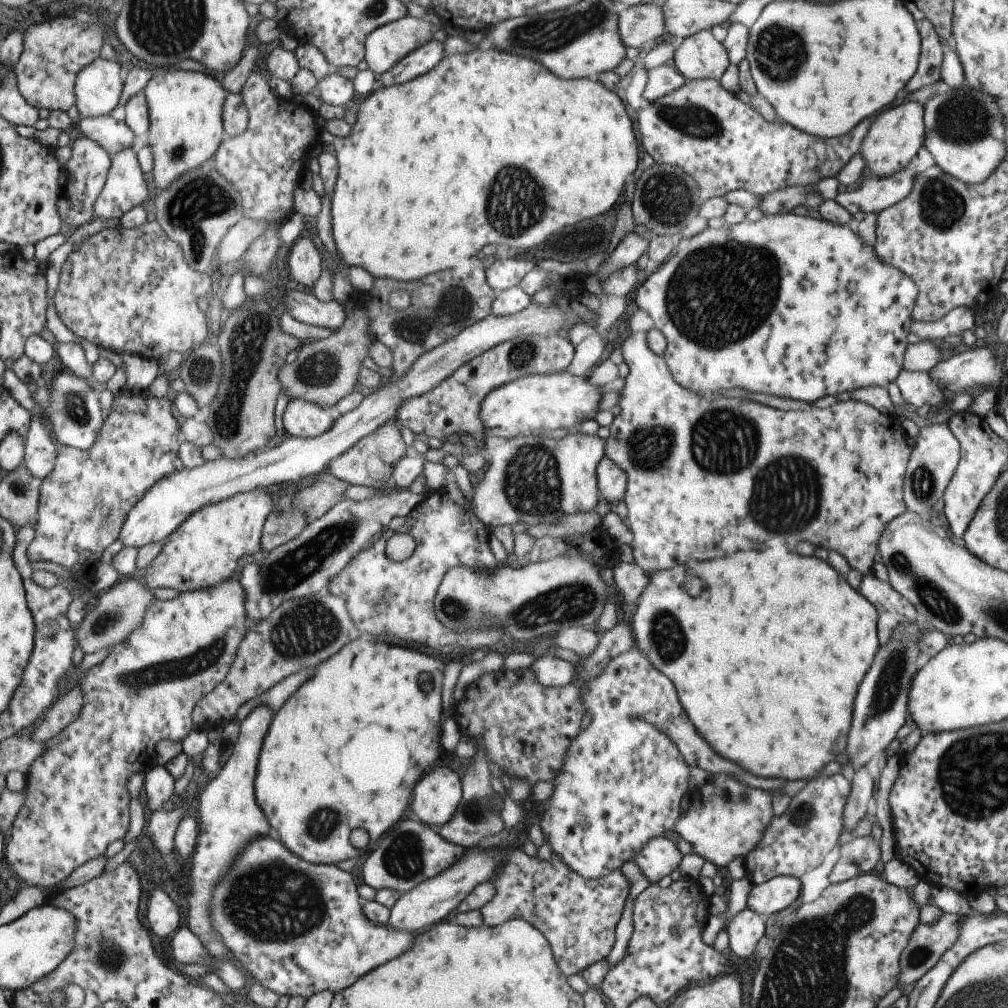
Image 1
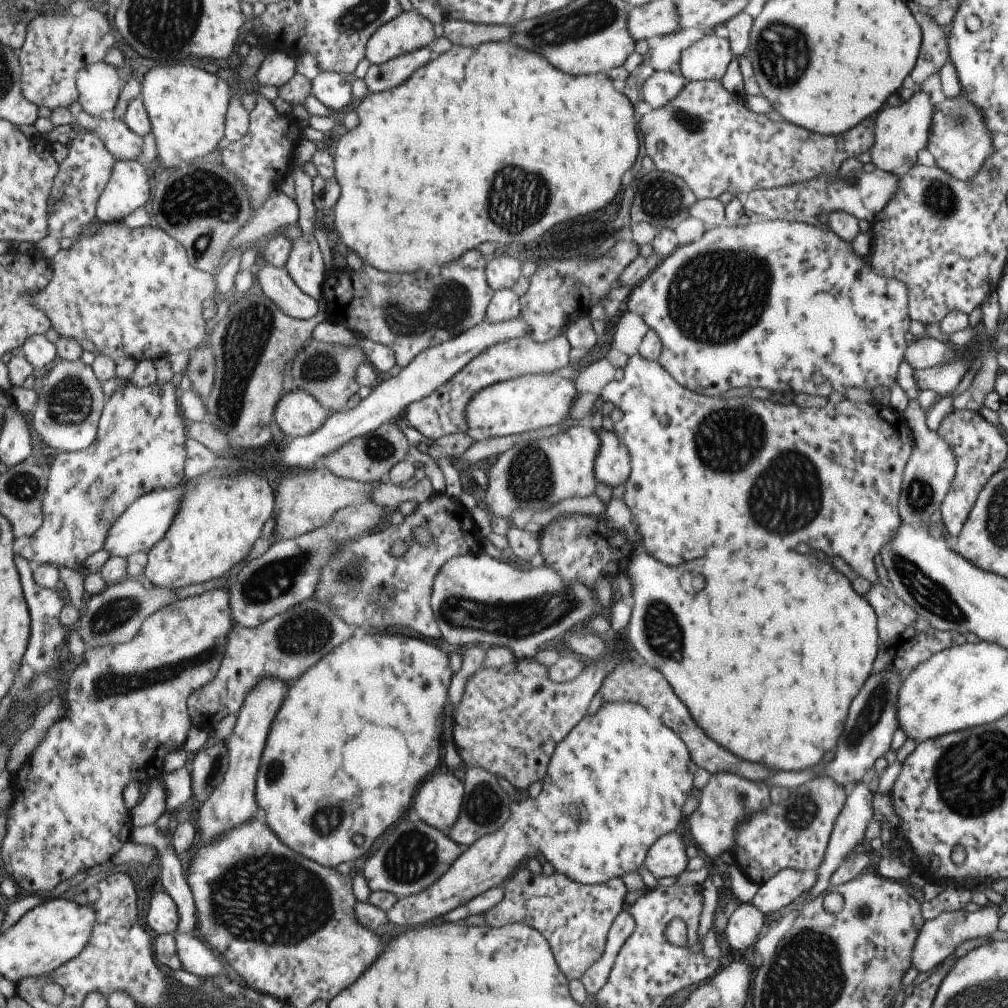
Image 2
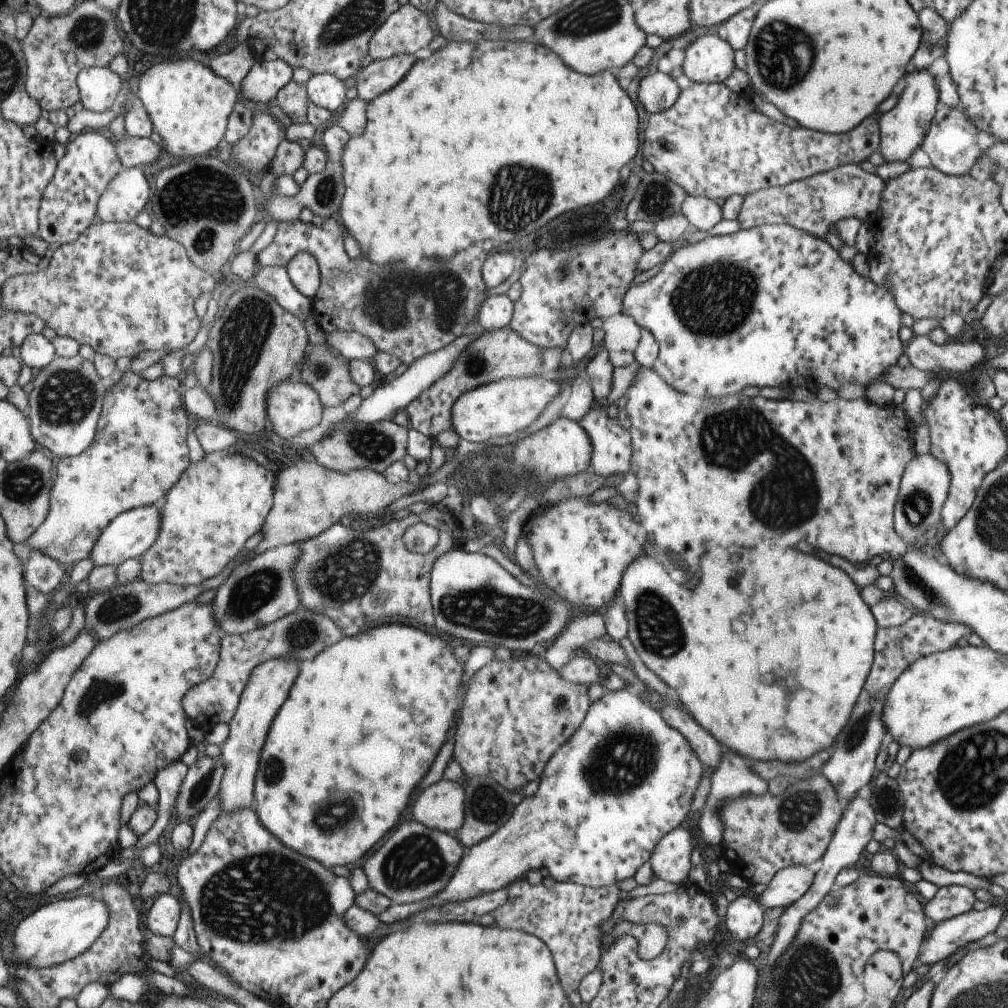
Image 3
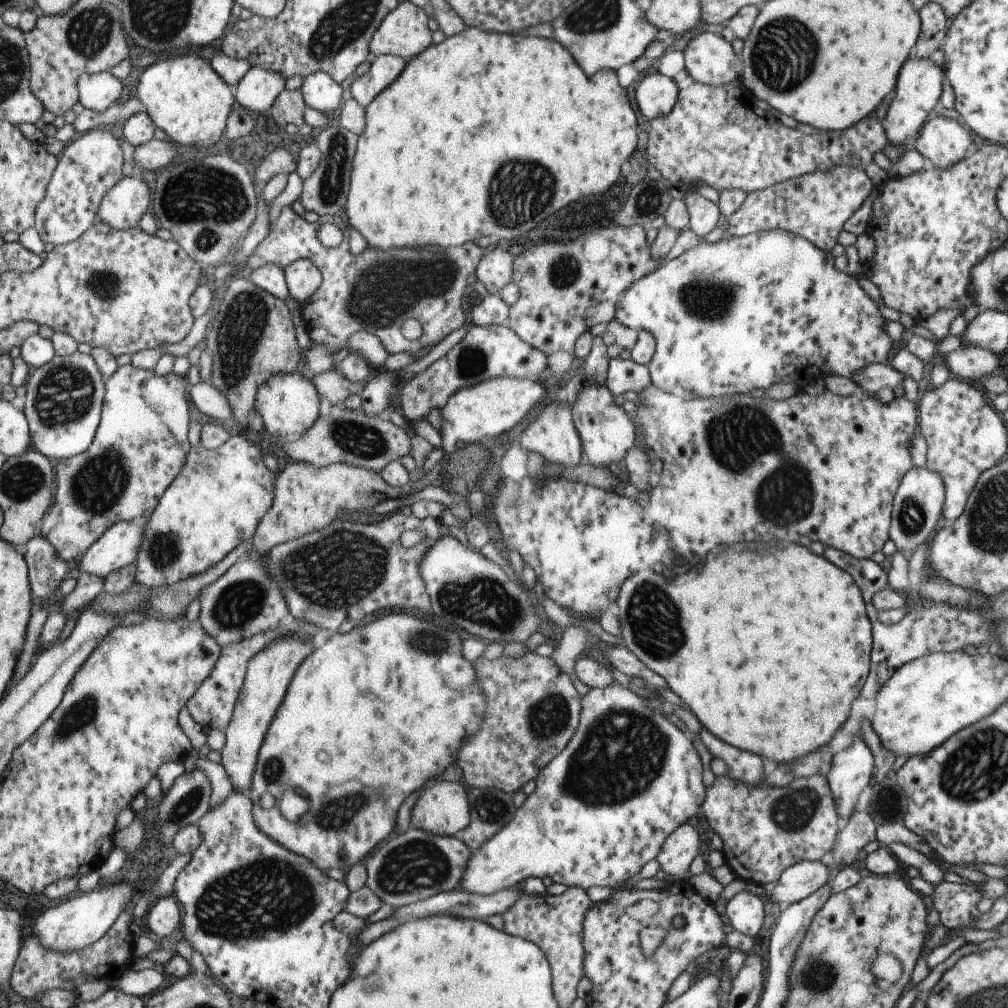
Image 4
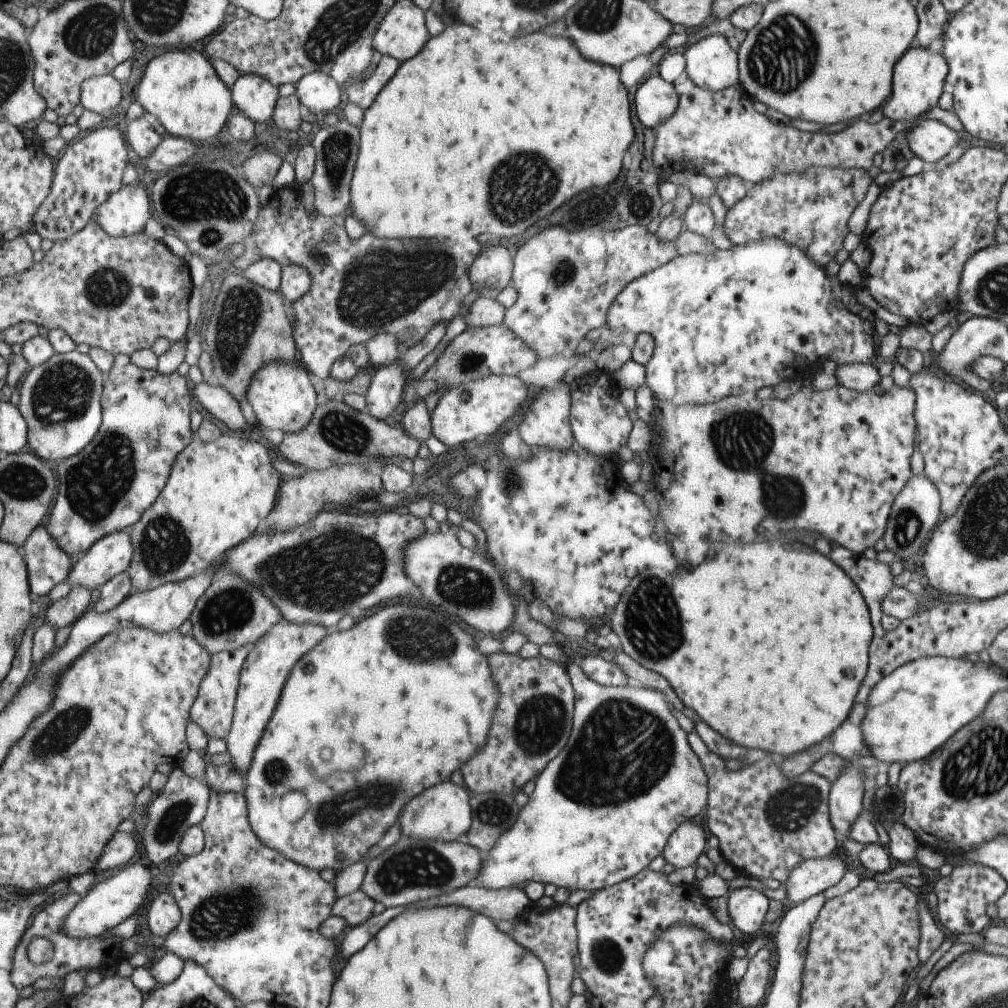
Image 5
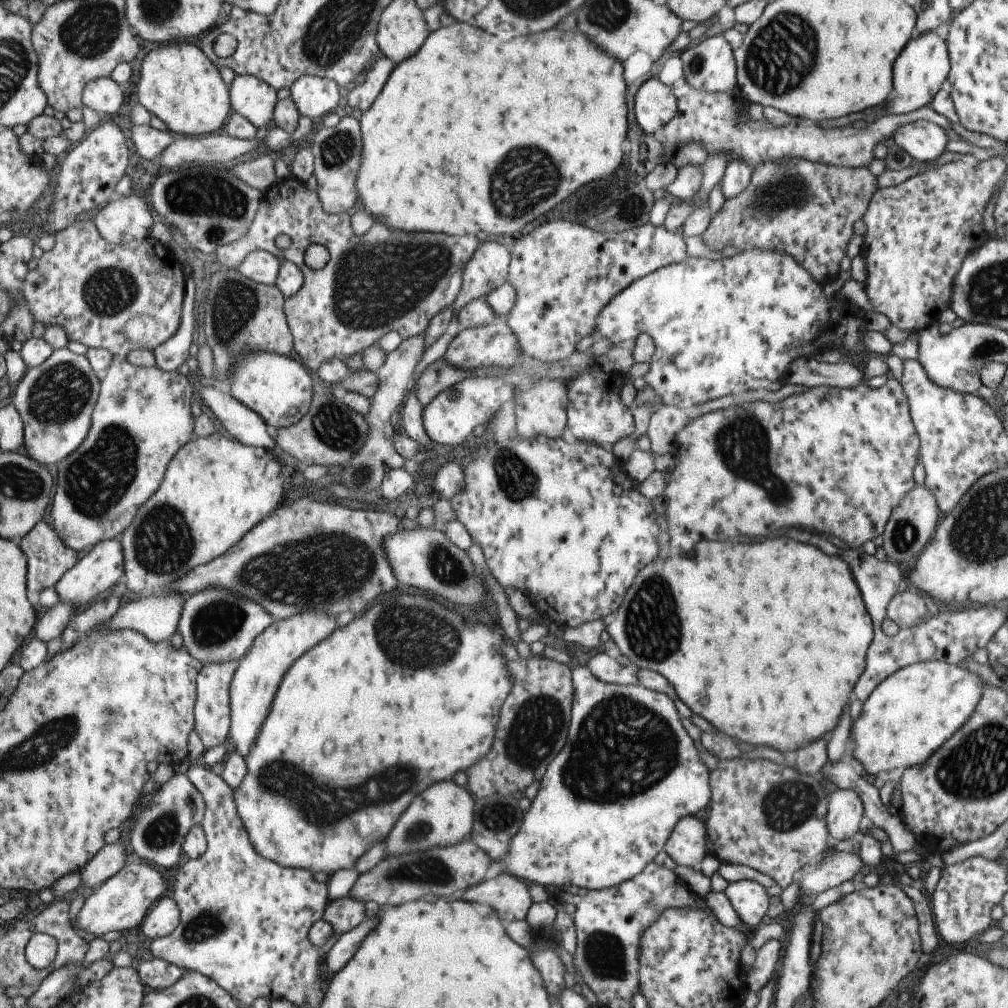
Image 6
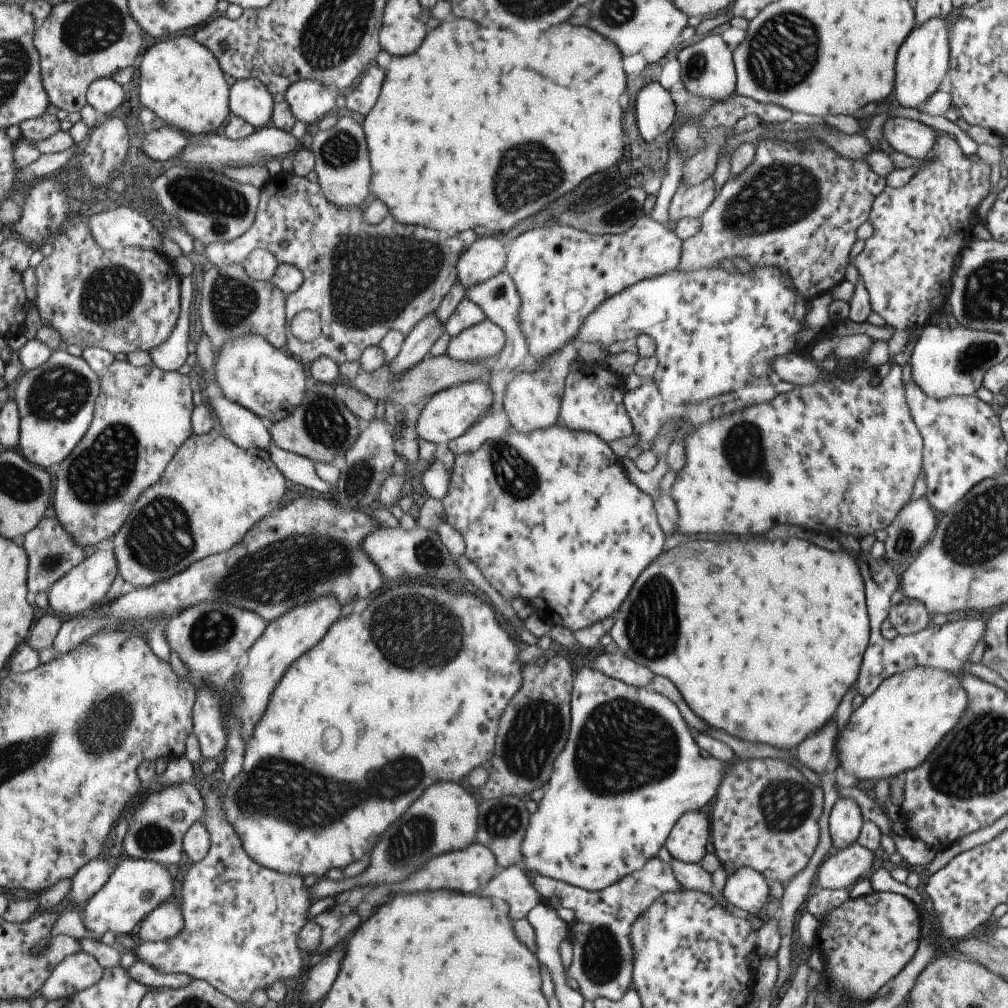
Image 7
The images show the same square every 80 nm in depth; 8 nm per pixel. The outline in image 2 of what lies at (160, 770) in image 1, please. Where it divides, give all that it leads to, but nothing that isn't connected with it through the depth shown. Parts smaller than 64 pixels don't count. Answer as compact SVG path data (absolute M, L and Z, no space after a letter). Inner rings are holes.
M160 776L145 784L149 787L147 793L141 796L139 803L131 810L133 827L153 825L164 812L165 793Z

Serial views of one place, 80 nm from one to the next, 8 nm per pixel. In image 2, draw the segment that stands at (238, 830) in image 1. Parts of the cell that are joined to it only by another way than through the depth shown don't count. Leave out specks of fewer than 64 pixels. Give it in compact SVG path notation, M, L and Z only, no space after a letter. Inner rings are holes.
M261 677L244 696L237 711L235 725L230 735L225 738L227 762L221 782L211 791L209 798L201 803L197 814L197 823L201 832L201 845L212 841L219 833L232 826L248 821L258 806L254 797L254 780L258 772L264 742L290 682L277 677Z

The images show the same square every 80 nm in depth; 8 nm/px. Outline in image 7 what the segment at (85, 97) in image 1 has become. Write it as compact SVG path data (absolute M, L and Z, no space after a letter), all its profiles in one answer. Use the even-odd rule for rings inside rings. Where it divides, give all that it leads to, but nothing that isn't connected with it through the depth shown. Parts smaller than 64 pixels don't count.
M103 77L93 82L88 91L88 105L93 106L102 119L113 114L123 104L123 100L125 100L123 85L113 77Z

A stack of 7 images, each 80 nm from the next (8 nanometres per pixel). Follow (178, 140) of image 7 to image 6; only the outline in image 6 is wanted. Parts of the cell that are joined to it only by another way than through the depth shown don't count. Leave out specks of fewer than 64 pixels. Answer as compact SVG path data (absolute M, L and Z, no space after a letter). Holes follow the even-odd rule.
M134 125L131 132L136 153L145 161L157 159L173 141L167 129L159 131L150 125Z

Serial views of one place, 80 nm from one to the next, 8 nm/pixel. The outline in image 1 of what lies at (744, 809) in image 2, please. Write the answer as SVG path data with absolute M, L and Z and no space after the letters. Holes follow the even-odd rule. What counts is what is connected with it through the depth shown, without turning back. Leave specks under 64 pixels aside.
M719 773L709 780L701 795L691 802L684 816L680 816L673 830L689 842L692 852L717 866L726 866L734 856L744 856L760 839L764 826L773 816L770 793L750 787L732 775Z

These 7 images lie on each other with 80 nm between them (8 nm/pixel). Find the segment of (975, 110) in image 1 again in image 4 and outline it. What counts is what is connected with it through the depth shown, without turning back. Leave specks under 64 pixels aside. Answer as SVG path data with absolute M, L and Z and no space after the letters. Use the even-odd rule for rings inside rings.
M929 116L920 126L916 137L911 140L911 148L914 148L922 158L927 158L937 169L946 169L963 158L966 148L972 143L969 131L965 130L961 123L941 116Z

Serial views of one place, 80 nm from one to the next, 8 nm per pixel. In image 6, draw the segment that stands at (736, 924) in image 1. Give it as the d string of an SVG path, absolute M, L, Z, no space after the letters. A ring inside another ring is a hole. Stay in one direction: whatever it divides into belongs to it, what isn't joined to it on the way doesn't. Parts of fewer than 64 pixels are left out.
M753 880L731 882L722 892L726 897L737 918L739 926L750 933L767 913L768 897L761 884Z

